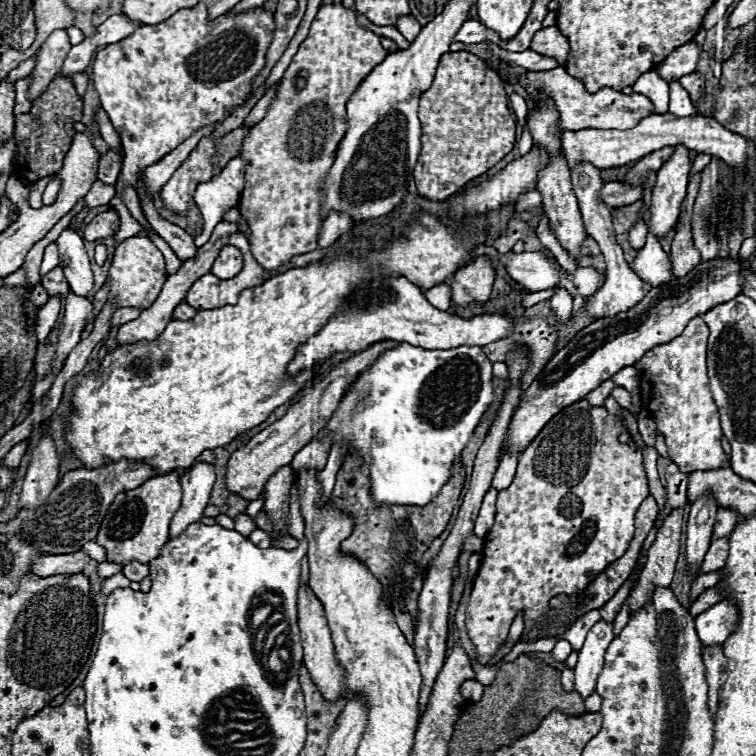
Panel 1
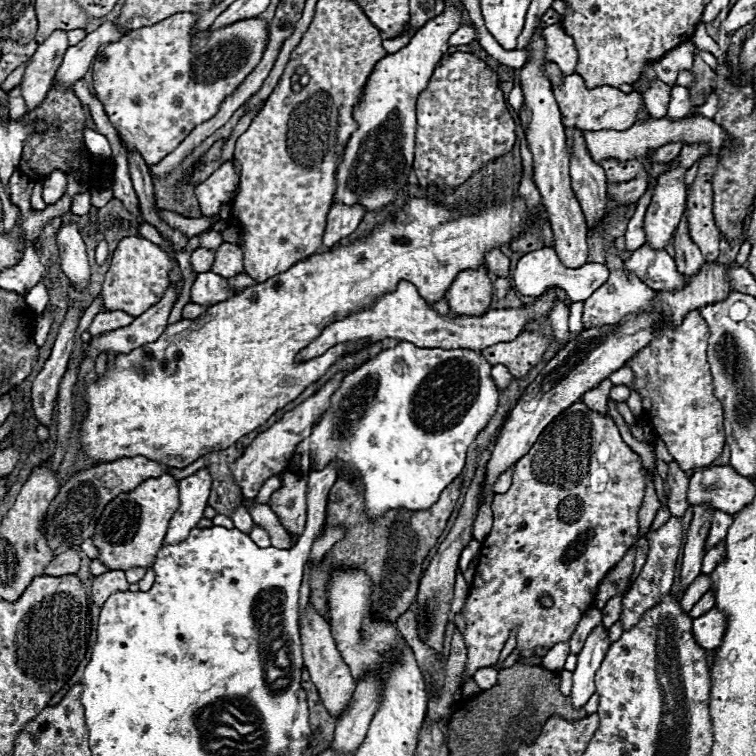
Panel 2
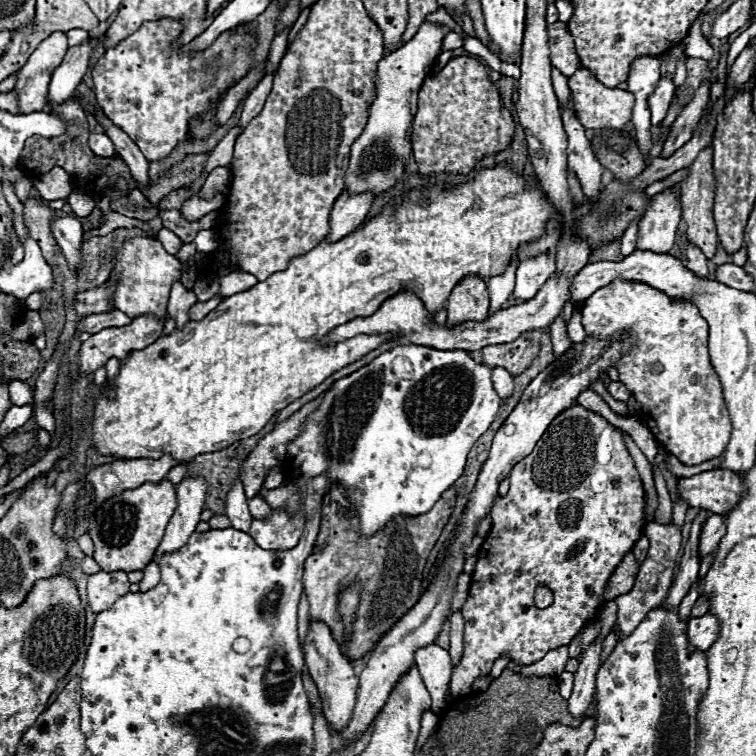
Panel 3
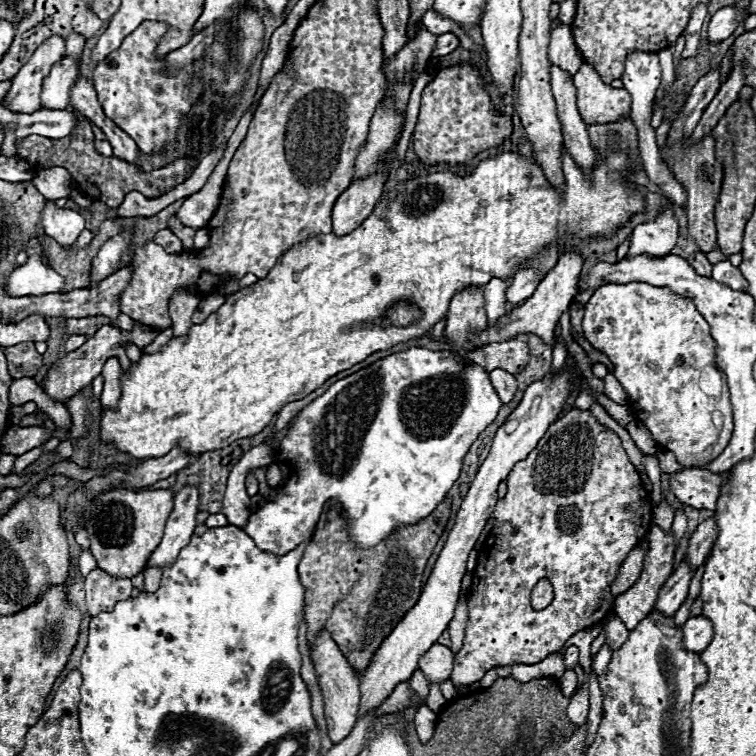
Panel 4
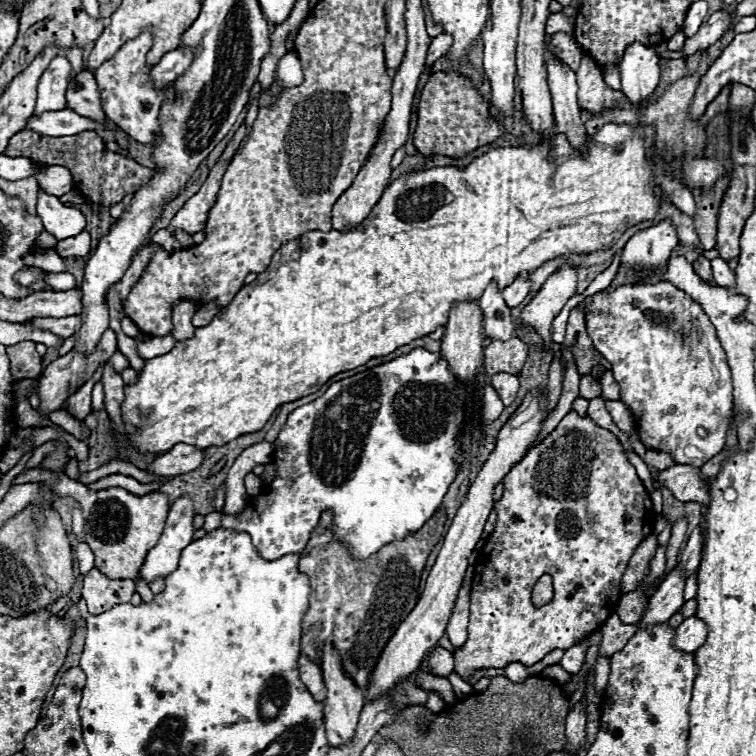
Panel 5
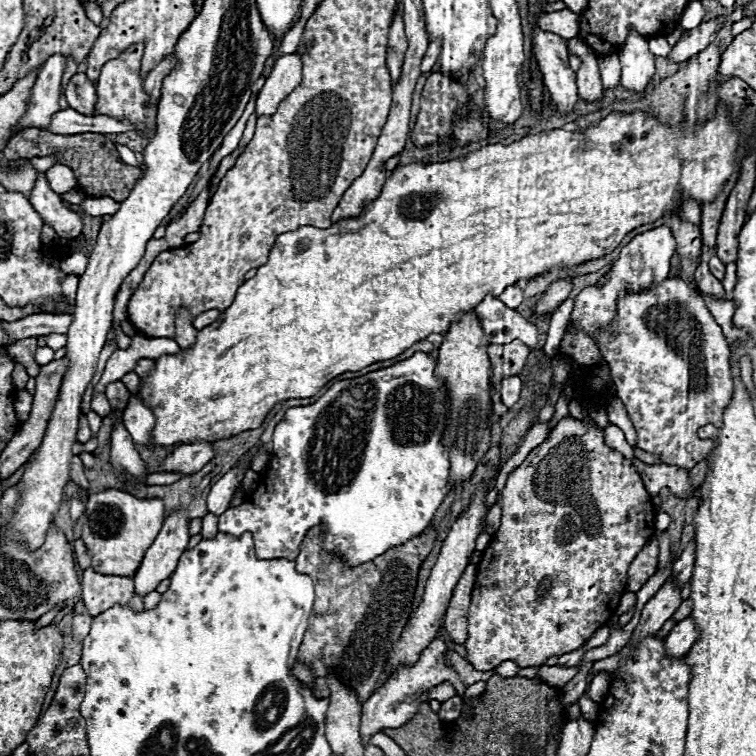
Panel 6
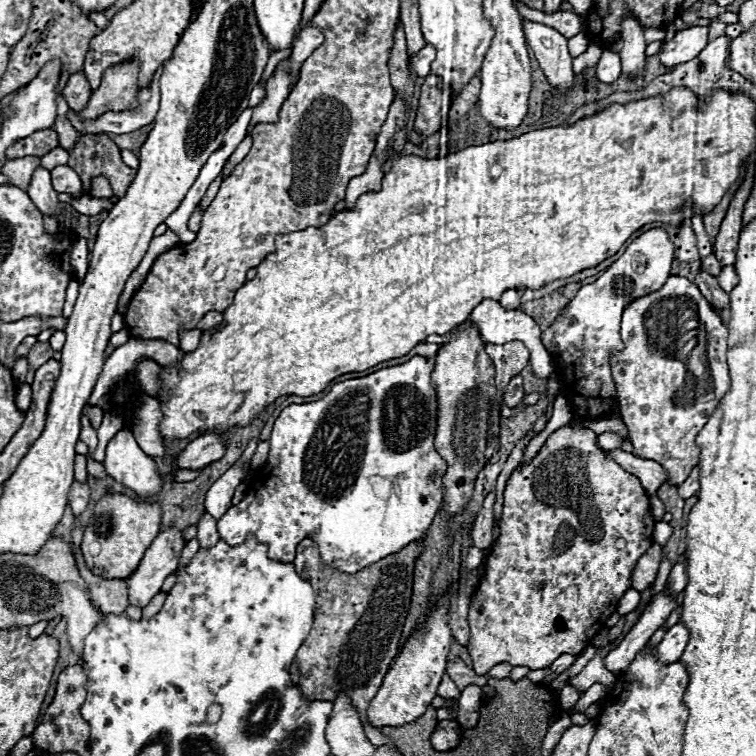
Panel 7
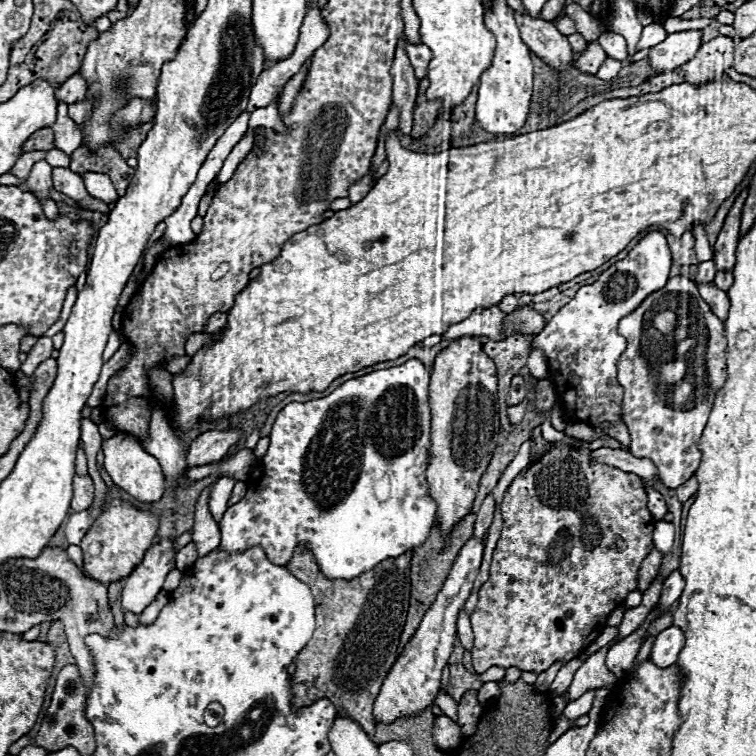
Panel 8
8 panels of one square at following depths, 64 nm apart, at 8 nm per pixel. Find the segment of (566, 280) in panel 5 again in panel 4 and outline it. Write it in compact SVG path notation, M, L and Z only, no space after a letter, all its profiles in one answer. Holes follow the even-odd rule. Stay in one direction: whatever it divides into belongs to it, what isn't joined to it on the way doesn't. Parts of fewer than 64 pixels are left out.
M566 252L564 256L560 256L558 264L546 274L542 284L538 284L534 296L530 296L530 300L526 300L526 304L522 304L520 308L516 308L510 314L506 314L504 318L500 318L496 326L492 326L492 328L484 330L480 336L476 336L474 344L484 346L484 344L490 344L490 342L504 342L504 340L516 338L518 334L526 334L526 332L536 334L542 340L552 340L554 326L556 326L558 318L570 306L572 298L578 294L578 278L580 278L582 262L584 260L578 252Z

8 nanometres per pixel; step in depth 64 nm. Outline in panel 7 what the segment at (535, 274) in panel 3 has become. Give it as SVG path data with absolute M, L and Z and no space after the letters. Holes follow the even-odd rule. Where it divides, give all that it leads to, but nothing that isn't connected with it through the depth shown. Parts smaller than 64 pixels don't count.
M506 290L500 298L500 304L506 308L506 310L516 310L520 306L520 292L518 290Z

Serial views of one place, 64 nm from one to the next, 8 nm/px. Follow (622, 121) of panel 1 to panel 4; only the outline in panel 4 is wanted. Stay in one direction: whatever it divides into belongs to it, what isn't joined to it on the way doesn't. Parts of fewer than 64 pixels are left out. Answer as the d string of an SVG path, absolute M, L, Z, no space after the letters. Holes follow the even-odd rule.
M582 64L574 74L578 110L586 124L608 124L630 112L630 94L624 88L604 84L590 64Z

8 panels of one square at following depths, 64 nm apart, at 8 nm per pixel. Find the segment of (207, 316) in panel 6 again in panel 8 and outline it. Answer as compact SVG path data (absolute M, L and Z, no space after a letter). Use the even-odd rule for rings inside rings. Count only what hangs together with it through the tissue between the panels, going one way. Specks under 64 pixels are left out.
M218 312L218 314L214 314L210 320L208 320L208 324L206 324L206 332L208 334L216 334L216 332L220 332L224 326L226 326L226 314L224 312Z

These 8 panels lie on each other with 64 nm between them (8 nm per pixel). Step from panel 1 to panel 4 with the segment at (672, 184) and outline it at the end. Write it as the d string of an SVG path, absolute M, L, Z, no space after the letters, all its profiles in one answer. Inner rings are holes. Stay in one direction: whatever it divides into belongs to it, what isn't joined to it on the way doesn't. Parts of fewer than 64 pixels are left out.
M666 208L654 222L646 222L634 228L630 248L626 256L668 256L676 246L678 222L670 208Z

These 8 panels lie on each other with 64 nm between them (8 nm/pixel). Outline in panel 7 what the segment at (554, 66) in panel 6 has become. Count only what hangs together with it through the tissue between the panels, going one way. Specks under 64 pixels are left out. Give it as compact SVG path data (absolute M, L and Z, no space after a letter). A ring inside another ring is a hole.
M522 20L522 30L548 82L558 92L570 90L574 72L572 56L568 54L568 40L558 30L532 20Z

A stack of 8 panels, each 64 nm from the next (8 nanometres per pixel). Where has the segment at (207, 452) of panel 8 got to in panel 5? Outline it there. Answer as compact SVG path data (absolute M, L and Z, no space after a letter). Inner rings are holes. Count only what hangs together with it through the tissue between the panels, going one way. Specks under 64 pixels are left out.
M176 444L164 456L156 458L150 464L148 472L156 476L178 476L178 472L190 472L190 468L198 468L198 464L202 464L202 456L202 448L194 448L190 444Z

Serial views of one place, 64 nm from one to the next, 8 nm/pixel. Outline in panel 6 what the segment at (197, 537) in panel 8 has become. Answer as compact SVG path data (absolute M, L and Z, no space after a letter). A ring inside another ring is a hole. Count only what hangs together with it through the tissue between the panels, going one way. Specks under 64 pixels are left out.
M204 516L202 518L202 538L208 540L210 536L216 536L218 534L218 516Z

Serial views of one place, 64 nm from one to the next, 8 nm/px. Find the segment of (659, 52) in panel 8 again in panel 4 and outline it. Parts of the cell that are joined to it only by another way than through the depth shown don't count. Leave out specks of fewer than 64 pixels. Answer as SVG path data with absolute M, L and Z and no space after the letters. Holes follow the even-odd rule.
M726 6L726 8L720 8L712 18L710 18L710 24L706 28L706 36L704 36L704 42L706 44L712 44L712 42L720 42L724 38L728 38L736 26L742 24L744 20L744 10L738 8L738 6Z

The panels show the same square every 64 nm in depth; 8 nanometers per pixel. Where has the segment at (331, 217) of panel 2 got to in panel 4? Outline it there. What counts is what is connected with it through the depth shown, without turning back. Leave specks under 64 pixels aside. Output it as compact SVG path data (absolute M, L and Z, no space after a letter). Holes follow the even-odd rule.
M374 172L362 180L354 180L346 192L342 192L332 210L332 228L336 236L354 232L374 210L382 196L388 172Z

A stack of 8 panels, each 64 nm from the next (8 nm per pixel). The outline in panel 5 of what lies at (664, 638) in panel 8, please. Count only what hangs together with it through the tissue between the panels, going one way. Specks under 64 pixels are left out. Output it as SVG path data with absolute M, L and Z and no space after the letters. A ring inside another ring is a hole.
M690 616L676 628L676 636L674 636L672 644L674 644L676 650L694 652L696 648L700 648L704 644L706 634L708 634L706 624L700 618Z

